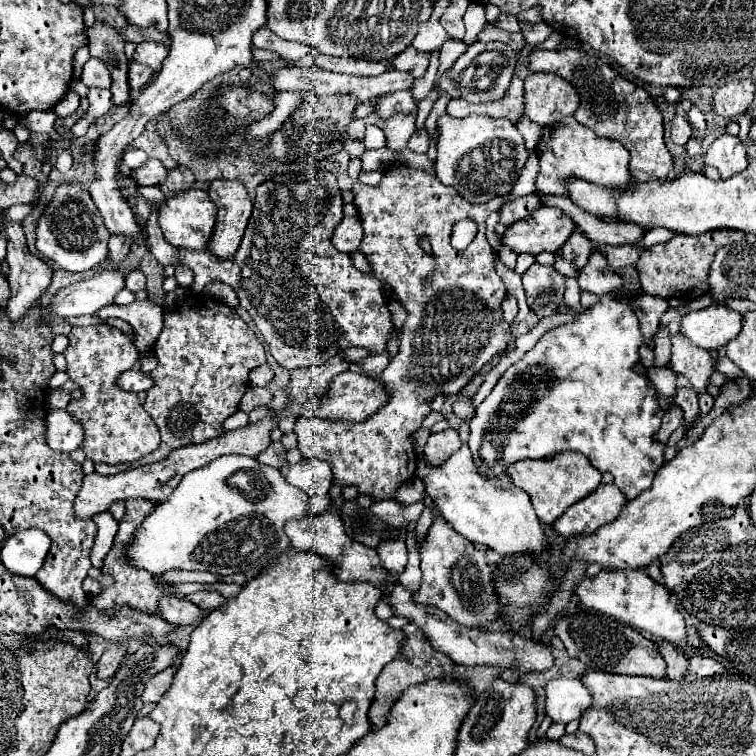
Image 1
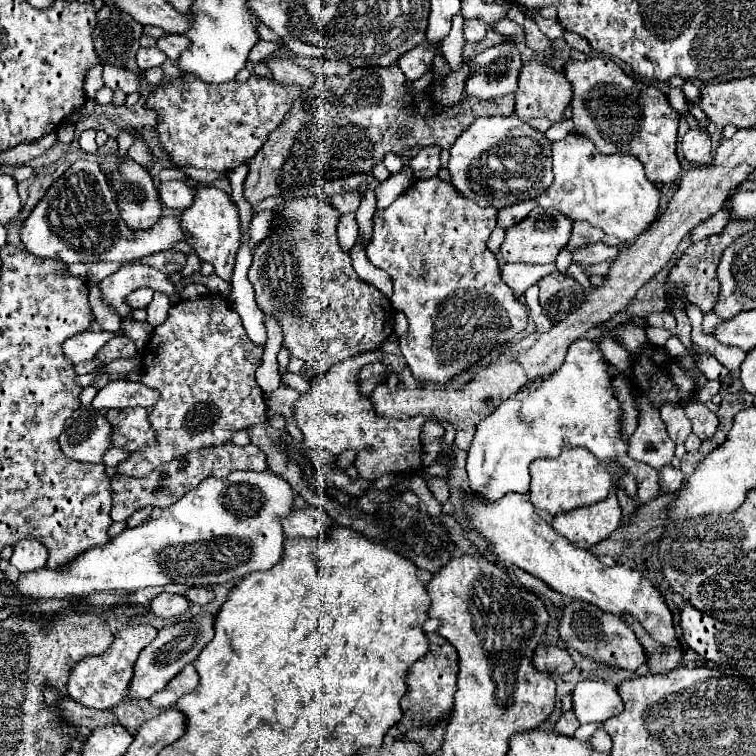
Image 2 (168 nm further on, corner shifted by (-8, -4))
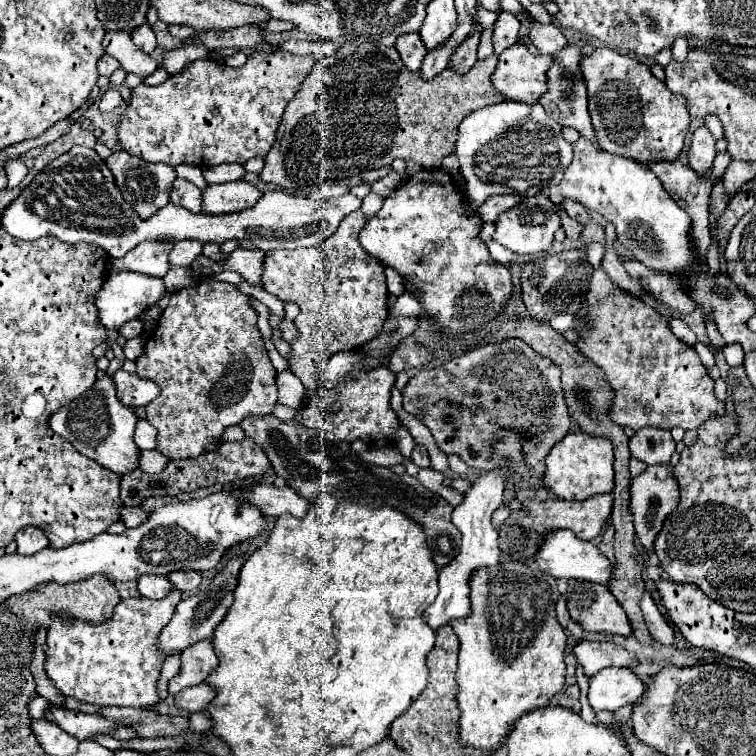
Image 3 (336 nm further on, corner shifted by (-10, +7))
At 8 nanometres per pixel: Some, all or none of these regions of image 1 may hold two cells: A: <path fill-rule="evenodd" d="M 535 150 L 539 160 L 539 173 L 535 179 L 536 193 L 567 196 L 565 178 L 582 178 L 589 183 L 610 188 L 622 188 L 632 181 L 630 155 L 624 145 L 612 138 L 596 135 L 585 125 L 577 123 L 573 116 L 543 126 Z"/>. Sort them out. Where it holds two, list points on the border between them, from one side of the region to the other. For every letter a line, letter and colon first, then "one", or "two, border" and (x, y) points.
A: one

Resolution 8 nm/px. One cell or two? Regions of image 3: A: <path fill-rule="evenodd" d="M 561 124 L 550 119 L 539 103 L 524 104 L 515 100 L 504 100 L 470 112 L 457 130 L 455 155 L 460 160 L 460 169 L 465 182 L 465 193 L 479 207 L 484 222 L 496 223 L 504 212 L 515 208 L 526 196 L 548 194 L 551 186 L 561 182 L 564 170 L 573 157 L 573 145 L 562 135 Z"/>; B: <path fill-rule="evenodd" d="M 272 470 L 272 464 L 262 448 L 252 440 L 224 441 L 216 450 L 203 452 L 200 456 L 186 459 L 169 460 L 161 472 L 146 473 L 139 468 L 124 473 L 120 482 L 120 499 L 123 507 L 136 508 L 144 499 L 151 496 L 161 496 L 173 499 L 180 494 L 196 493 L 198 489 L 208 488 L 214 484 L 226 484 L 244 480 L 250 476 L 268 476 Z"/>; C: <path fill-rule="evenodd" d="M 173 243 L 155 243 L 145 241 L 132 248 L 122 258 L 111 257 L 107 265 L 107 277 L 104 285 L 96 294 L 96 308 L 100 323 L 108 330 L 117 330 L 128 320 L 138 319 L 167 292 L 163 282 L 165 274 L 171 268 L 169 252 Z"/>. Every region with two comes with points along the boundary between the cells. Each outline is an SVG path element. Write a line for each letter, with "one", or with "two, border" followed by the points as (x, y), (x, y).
A: two, border (523, 197), (515, 192), (494, 194), (478, 206)
B: one
C: two, border (108, 274), (122, 270), (137, 271), (141, 274), (152, 275), (162, 279)

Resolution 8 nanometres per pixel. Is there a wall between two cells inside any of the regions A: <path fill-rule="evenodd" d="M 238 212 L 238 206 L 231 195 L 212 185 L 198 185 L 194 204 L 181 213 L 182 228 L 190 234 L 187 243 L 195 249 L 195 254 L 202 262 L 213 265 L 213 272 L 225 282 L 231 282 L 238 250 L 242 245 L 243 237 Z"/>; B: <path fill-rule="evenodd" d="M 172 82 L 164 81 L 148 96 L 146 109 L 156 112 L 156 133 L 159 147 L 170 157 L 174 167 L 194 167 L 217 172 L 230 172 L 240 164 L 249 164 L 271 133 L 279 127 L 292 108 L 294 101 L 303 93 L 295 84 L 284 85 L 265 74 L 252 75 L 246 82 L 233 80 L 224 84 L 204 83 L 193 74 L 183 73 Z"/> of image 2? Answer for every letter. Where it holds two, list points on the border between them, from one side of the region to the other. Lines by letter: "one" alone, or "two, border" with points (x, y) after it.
A: one
B: one

